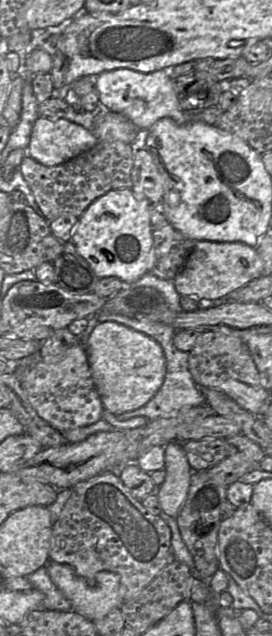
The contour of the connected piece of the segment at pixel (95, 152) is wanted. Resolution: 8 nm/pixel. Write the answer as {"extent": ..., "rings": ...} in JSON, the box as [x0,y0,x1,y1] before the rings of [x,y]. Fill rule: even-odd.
{"extent":[19,141,135,222],"rings":[[[119,141],[98,142],[78,156],[51,167],[26,156],[19,170],[34,194],[40,214],[48,222],[62,214],[80,217],[94,200],[105,193],[115,189],[132,189],[135,149],[135,145]]]}

